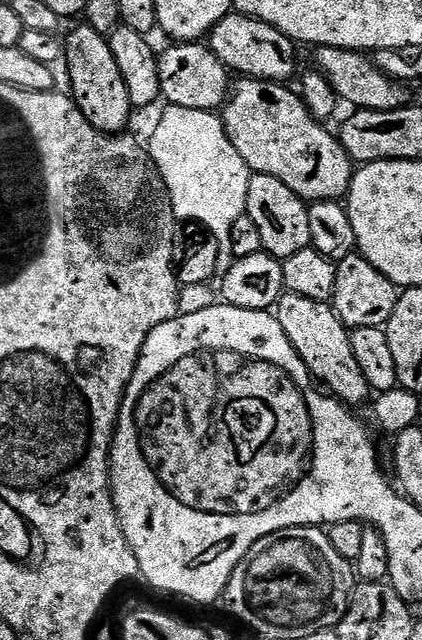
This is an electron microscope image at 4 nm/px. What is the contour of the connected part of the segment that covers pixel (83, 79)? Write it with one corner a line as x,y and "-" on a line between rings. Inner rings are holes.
86,25
73,28
65,35
66,63
67,79
71,82
69,94
74,99
77,109
85,113
89,125
106,135
126,132
133,108
129,101
129,89
125,89
125,81
121,72
117,70
117,61
113,58
113,49
109,49
107,36

